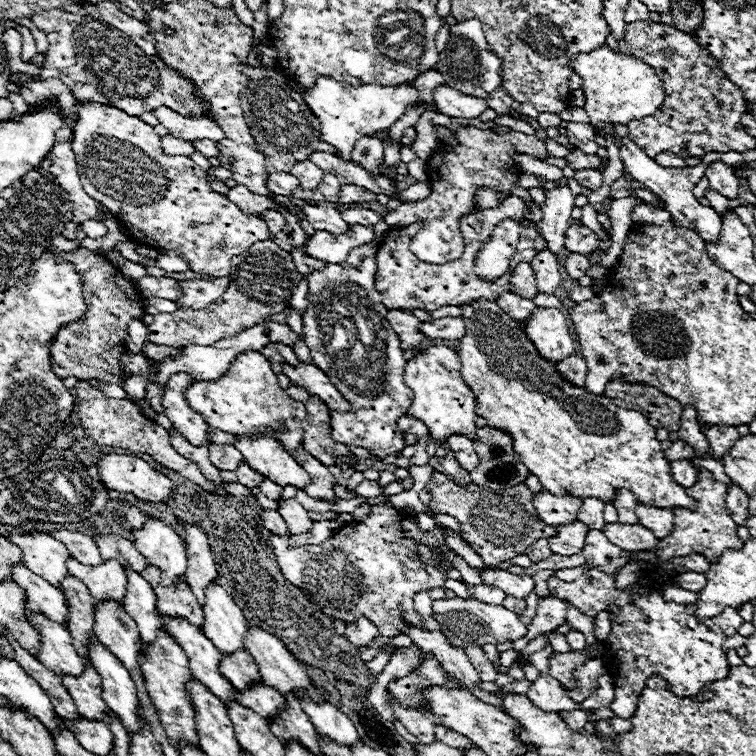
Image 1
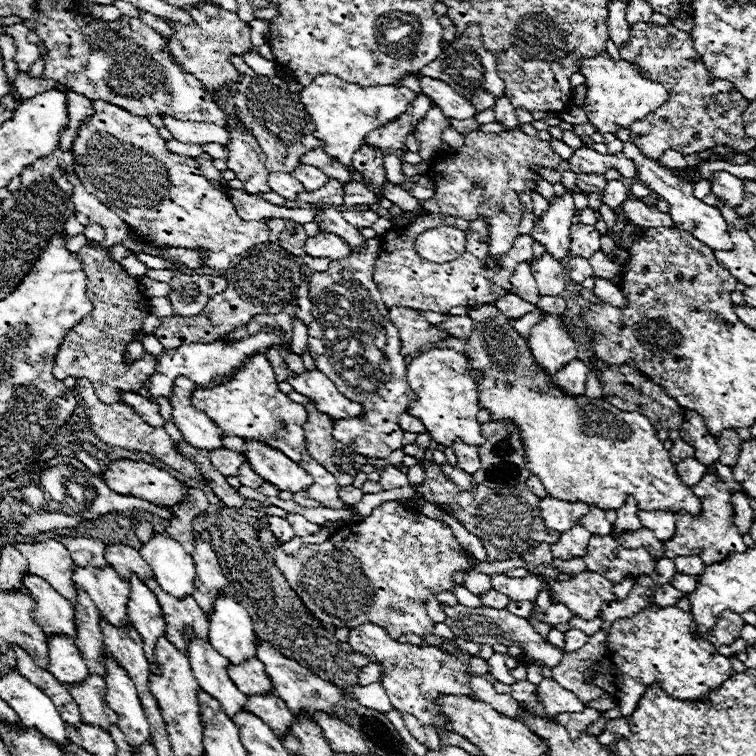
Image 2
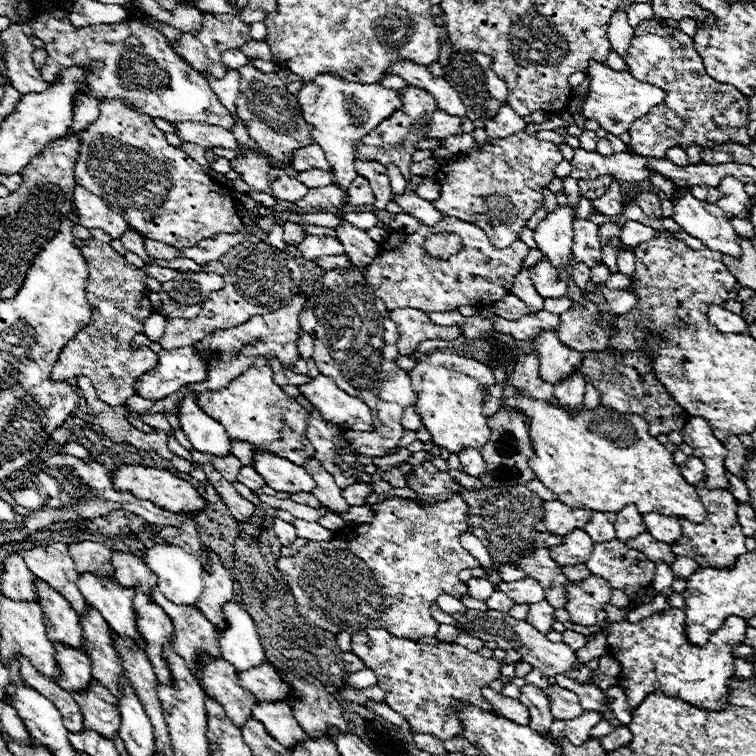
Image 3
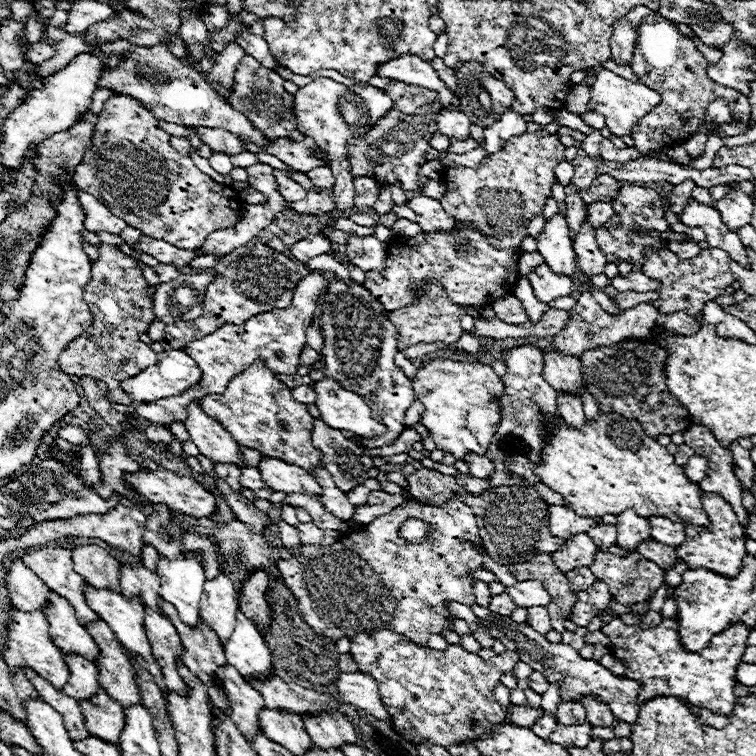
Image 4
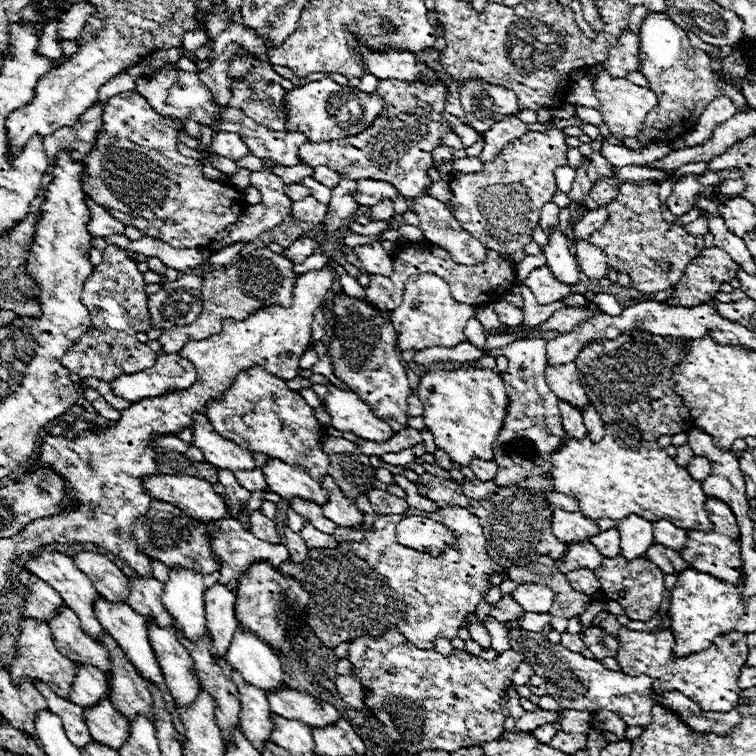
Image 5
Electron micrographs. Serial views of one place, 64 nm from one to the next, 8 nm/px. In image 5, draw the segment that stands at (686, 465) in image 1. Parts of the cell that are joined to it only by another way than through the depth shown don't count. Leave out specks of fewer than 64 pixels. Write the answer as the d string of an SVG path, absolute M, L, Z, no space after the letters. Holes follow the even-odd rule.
M694 456L694 458L688 462L686 468L688 468L690 476L696 478L696 480L704 480L704 478L708 478L710 472L712 472L712 468L710 468L710 460L704 458L704 456Z

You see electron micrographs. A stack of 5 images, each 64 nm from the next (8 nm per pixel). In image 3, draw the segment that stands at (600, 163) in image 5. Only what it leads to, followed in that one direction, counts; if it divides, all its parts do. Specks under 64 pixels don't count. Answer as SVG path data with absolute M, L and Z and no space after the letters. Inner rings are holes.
M583 131L582 135L579 137L580 148L583 148L587 151L595 151L598 138L595 132L592 131Z

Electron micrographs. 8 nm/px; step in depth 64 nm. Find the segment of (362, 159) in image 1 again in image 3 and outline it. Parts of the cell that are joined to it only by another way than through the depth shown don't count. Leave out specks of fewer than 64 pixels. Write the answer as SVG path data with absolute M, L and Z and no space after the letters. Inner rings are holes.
M356 160L356 172L364 178L368 178L370 186L372 186L372 192L376 196L376 202L374 206L378 210L386 210L386 204L392 200L392 192L390 192L390 180L386 176L386 170L382 164L378 162L360 162Z

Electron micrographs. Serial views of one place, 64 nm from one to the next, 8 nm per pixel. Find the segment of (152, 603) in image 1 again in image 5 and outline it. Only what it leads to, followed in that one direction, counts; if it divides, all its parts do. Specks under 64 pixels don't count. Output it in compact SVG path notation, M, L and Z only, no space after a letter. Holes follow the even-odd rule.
M148 620L148 638L152 650L156 652L156 660L166 678L166 686L178 706L192 704L202 684L192 668L192 658L188 650L174 636L174 628L158 628L156 622Z

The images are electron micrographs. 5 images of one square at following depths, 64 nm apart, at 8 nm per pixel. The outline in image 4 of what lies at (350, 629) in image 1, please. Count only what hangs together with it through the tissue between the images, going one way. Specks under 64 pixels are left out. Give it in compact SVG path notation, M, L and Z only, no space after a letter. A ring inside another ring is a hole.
M392 630L354 636L350 656L358 664L358 672L376 680L380 702L392 716L396 734L412 746L418 746L420 740L432 740L432 744L440 744L442 748L478 738L484 740L496 724L504 722L506 712L494 698L494 686L518 662L514 650L506 650L492 660L482 660L462 646L450 644L448 650L438 652L418 646Z

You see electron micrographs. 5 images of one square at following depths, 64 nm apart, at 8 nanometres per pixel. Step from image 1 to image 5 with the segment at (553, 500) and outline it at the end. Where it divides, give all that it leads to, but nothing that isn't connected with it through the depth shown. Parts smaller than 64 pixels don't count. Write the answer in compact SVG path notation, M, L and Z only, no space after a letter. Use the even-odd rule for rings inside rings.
M552 506L552 532L558 540L564 540L564 544L578 544L580 540L596 536L598 524L580 512L564 512L562 508Z

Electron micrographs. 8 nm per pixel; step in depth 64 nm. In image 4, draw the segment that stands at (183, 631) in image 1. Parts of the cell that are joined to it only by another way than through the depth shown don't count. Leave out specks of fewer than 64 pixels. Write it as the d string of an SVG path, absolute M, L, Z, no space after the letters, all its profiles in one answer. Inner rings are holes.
M230 664L220 666L216 670L216 678L224 682L228 700L232 704L232 720L236 728L240 728L240 732L246 736L246 740L256 736L256 732L262 732L258 720L260 708L266 708L262 694L252 688Z

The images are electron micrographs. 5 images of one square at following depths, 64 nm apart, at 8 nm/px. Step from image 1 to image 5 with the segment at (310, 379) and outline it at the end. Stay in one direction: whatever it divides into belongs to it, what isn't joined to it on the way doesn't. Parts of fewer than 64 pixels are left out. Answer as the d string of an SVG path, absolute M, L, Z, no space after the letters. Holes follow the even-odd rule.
M330 384L324 406L332 416L332 428L340 432L352 432L358 438L372 442L388 442L394 436L392 428L374 416L372 408L366 406L366 402L362 402L352 390L344 392Z

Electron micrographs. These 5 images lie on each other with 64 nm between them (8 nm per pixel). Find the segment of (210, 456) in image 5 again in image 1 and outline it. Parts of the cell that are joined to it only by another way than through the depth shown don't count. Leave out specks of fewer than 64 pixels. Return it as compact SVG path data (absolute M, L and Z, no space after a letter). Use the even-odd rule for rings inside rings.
M178 372L168 380L168 386L164 388L164 400L162 404L166 406L166 416L174 424L174 428L192 440L192 444L212 444L208 436L210 424L204 420L200 412L194 412L184 398L184 390L192 384L194 380L186 372Z

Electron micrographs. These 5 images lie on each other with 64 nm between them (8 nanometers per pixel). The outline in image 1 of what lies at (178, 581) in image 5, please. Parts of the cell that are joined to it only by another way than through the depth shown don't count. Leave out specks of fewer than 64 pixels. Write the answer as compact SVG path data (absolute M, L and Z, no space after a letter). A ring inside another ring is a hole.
M150 518L144 530L132 532L136 538L136 548L146 556L148 564L160 568L164 584L176 584L176 580L186 580L186 548L172 526Z

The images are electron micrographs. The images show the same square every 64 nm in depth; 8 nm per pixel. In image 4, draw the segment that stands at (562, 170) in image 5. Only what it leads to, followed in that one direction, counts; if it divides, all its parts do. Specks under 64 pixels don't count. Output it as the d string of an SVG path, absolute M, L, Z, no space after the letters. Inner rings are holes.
M564 161L556 166L556 168L554 169L554 173L557 181L561 185L567 186L574 176L574 167L572 164Z

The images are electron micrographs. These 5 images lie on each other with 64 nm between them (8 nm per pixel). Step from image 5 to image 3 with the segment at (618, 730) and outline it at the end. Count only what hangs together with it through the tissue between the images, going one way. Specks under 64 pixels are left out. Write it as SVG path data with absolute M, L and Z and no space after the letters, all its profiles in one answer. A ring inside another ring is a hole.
M556 676L556 684L560 684L562 688L568 688L572 692L576 692L584 710L594 710L594 712L600 712L600 716L604 716L602 714L602 708L606 704L606 700L604 700L604 694L602 694L600 688L582 686L582 684L566 678L566 676Z

